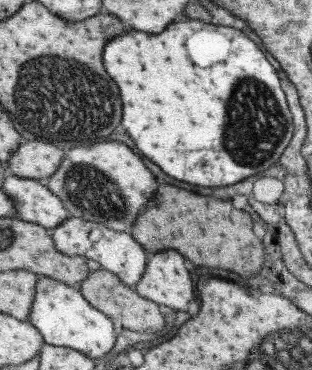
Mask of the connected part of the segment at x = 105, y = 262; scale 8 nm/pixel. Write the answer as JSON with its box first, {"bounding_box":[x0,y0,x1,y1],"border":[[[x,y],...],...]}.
{"bounding_box":[49,217,147,287],"border":[[[68,217],[49,231],[53,245],[63,255],[79,255],[97,261],[103,270],[119,278],[125,286],[134,287],[143,275],[147,252],[130,236],[128,231],[107,229],[106,225],[84,221],[79,217]]]}

